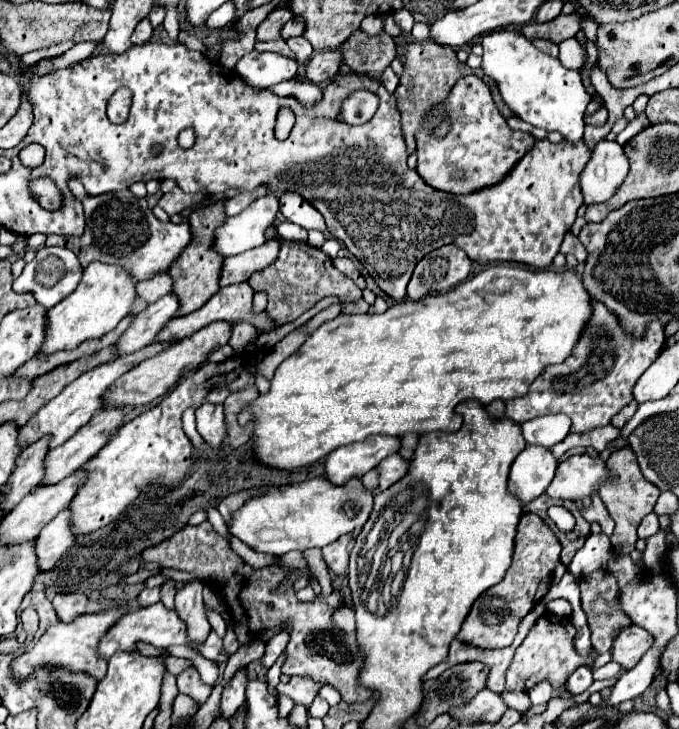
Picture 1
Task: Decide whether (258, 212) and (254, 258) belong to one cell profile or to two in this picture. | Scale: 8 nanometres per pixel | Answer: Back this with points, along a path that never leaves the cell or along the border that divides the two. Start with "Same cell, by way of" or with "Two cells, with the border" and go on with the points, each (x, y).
Two cells, with the border (225, 257), (238, 255), (249, 249), (257, 248), (259, 245), (263, 245), (268, 238)

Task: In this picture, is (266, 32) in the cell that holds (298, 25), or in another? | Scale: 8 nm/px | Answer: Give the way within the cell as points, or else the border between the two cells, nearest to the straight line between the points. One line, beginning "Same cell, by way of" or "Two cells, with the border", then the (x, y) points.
Two cells, with the border (281, 40), (281, 31), (284, 29), (285, 23), (287, 23), (287, 21), (290, 21), (294, 16)

